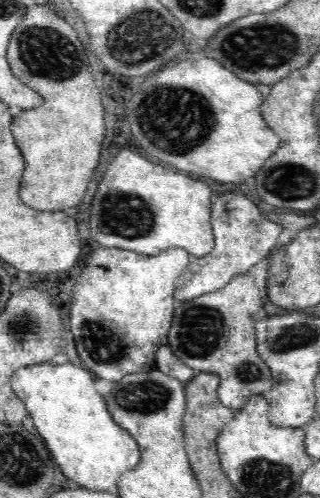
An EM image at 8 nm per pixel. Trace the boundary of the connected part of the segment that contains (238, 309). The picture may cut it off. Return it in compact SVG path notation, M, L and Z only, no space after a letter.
M248 274L236 275L229 285L216 292L203 294L175 305L171 327L167 333L167 344L175 357L197 372L209 372L219 376L217 388L218 400L225 407L237 411L247 401L248 397L266 394L272 388L272 373L270 367L259 357L256 350L255 324L258 320L257 311L263 309L261 289L255 285L255 279Z

